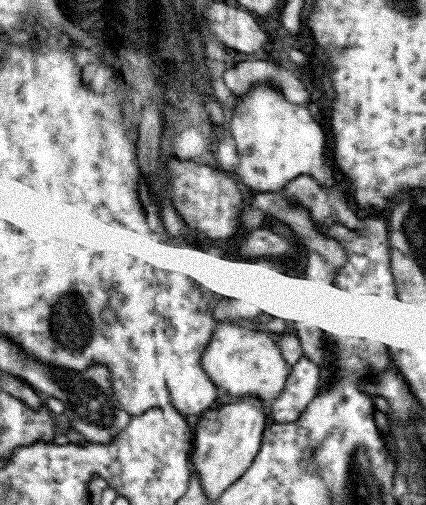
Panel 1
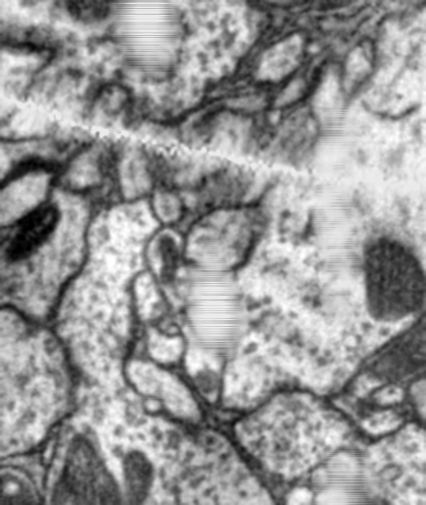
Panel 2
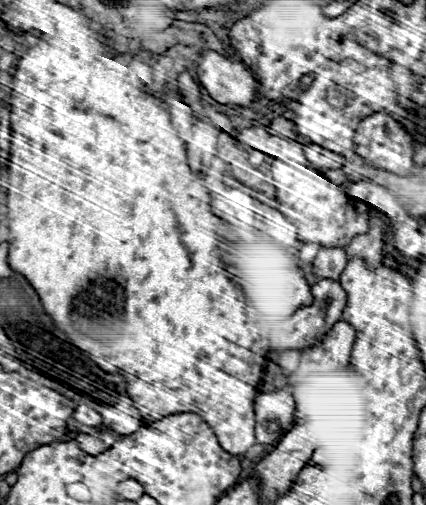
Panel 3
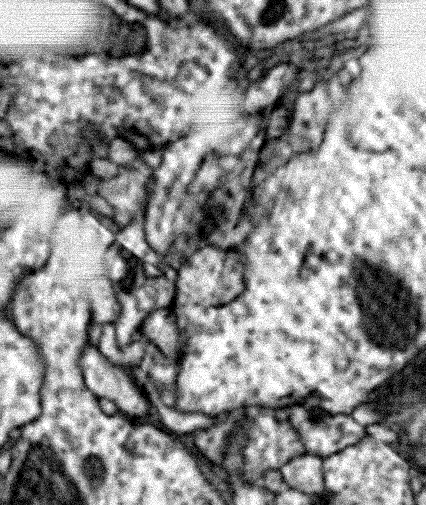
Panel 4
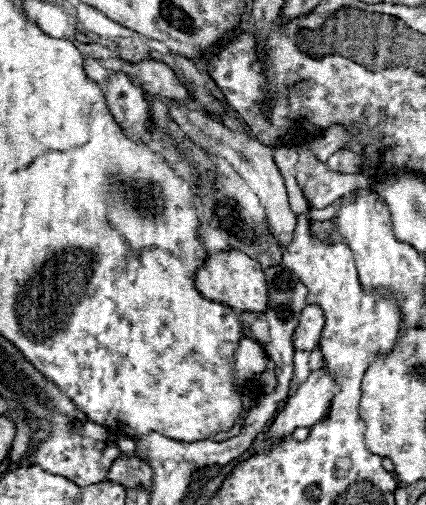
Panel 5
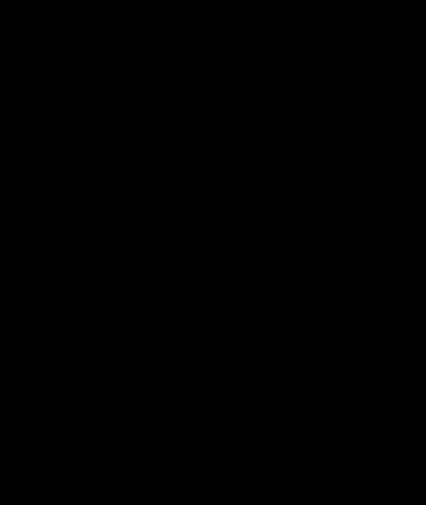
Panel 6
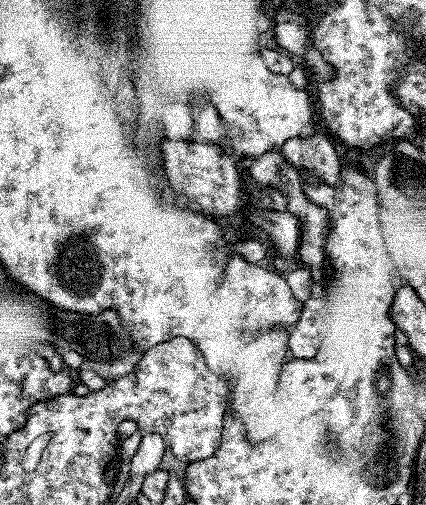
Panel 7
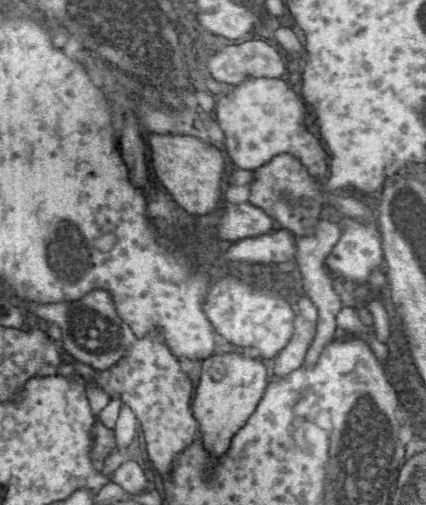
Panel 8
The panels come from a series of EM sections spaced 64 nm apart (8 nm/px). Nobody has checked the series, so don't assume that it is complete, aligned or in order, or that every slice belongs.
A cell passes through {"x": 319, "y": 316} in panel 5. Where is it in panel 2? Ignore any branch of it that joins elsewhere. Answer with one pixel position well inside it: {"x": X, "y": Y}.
{"x": 147, "y": 303}

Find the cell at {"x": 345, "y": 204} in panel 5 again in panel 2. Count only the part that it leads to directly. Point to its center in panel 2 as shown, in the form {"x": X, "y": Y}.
{"x": 28, "y": 270}

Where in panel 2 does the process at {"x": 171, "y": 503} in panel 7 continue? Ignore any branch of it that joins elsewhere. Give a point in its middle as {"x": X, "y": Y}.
{"x": 297, "y": 502}

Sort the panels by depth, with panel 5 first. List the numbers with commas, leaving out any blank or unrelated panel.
5, 4, 2, 3, 7, 1, 8

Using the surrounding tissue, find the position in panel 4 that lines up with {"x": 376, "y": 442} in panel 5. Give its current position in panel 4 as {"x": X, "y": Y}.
{"x": 29, "y": 411}

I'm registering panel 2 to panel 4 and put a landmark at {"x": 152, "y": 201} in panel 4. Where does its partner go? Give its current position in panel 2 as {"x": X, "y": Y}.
{"x": 158, "y": 163}

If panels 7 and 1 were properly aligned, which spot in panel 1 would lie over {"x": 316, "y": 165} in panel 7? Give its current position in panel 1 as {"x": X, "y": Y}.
{"x": 329, "y": 201}

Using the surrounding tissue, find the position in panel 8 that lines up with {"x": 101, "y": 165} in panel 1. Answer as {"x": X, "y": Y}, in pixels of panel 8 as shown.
{"x": 82, "y": 117}

